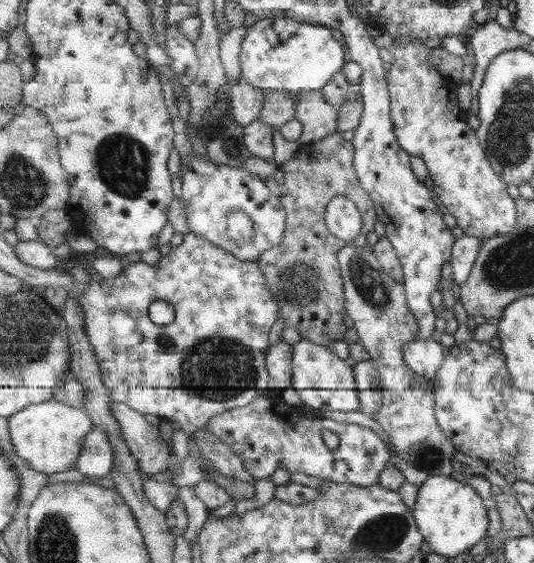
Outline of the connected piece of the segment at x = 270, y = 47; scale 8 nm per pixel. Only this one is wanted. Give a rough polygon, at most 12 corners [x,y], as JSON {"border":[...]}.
{"border":[[258,20],[240,54],[245,83],[307,94],[344,69],[327,26]]}

